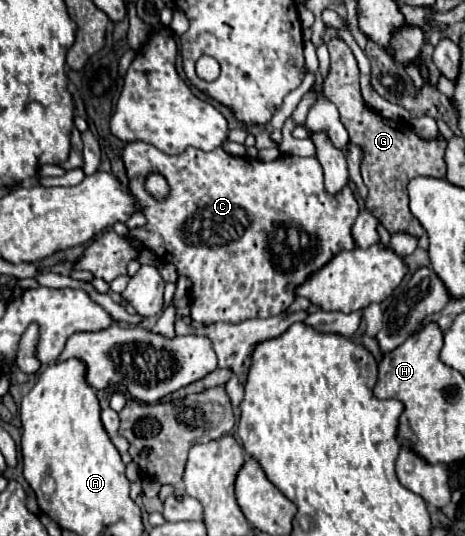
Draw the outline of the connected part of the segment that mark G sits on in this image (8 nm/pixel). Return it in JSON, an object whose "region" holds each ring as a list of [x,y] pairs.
{"region":[[[341,37],[329,39],[329,73],[323,81],[323,93],[325,97],[335,103],[341,115],[341,123],[349,131],[349,139],[355,145],[361,145],[365,157],[361,163],[363,181],[367,185],[367,209],[381,221],[381,225],[393,235],[393,233],[409,233],[415,237],[425,235],[425,229],[421,223],[409,213],[409,195],[407,195],[407,183],[415,177],[445,177],[445,161],[443,153],[447,147],[447,141],[443,139],[421,139],[413,133],[409,123],[403,121],[391,121],[383,119],[381,115],[373,113],[359,91],[359,67],[353,57],[353,51]]]}

